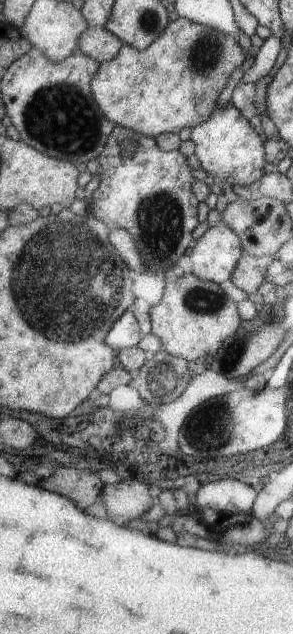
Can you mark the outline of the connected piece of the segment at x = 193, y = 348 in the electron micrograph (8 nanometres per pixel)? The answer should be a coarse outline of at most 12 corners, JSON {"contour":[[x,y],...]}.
{"contour":[[191,273],[150,306],[175,358],[214,356],[241,322],[218,284]]}

